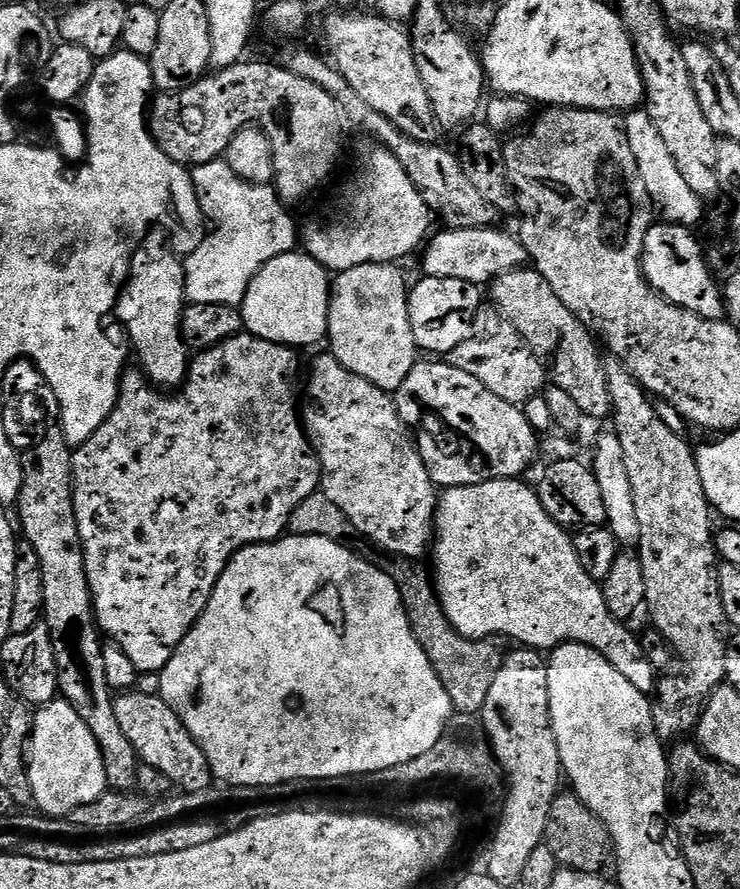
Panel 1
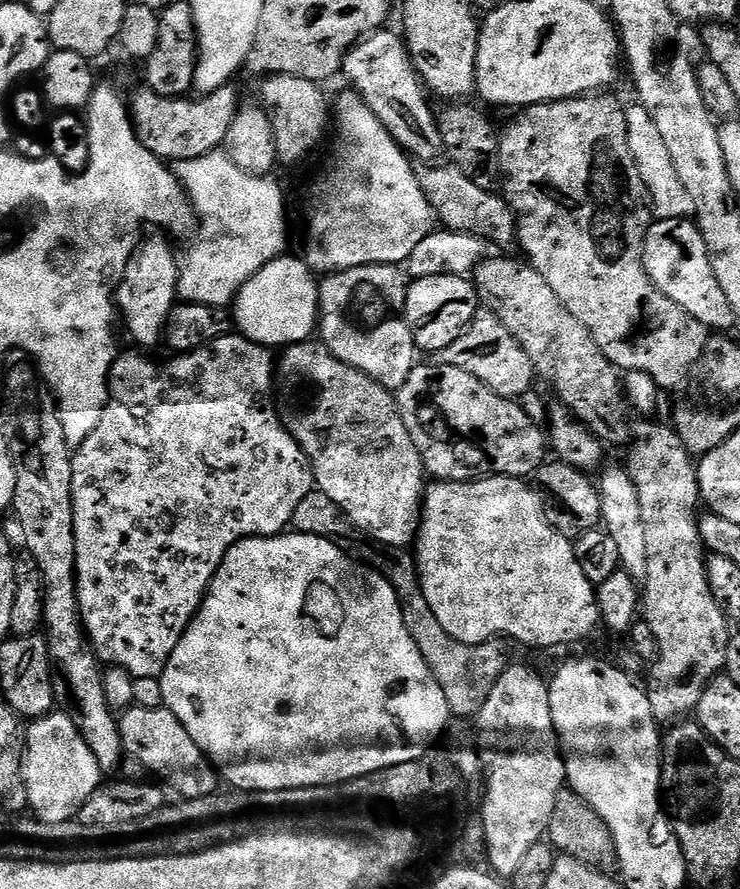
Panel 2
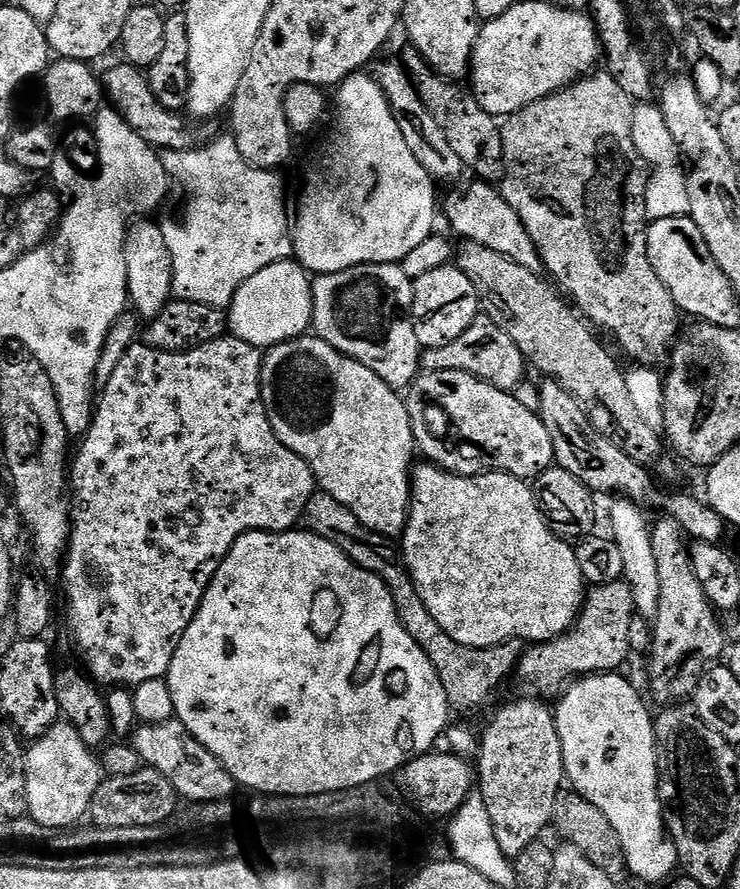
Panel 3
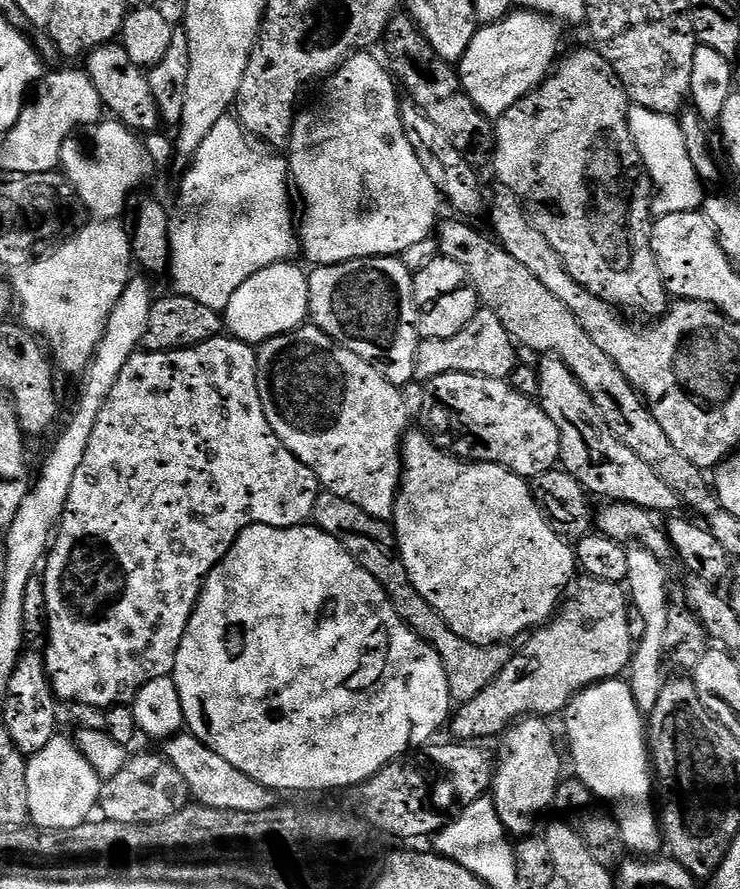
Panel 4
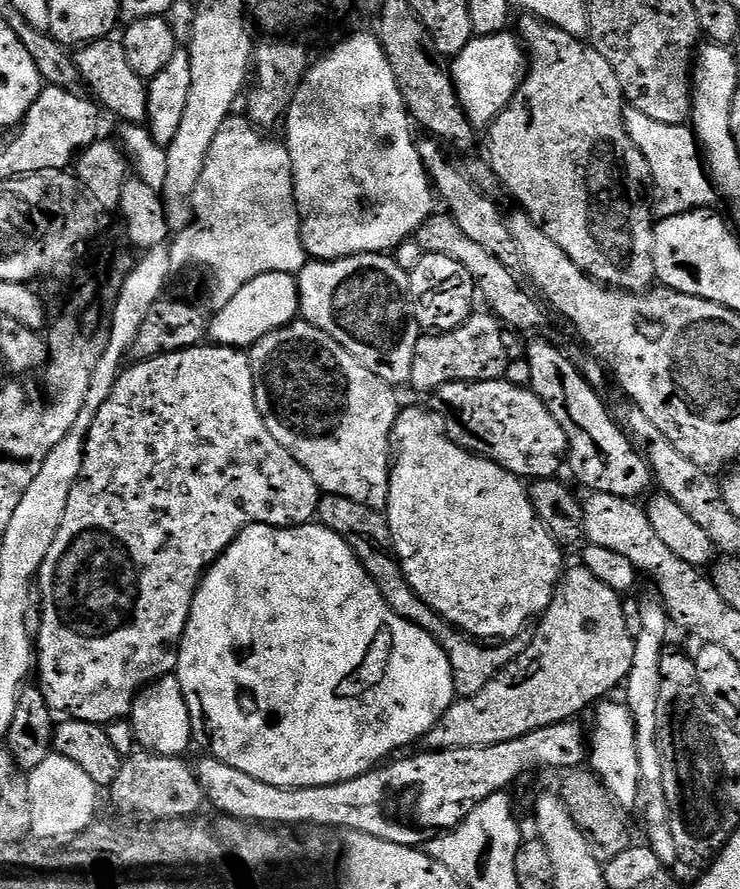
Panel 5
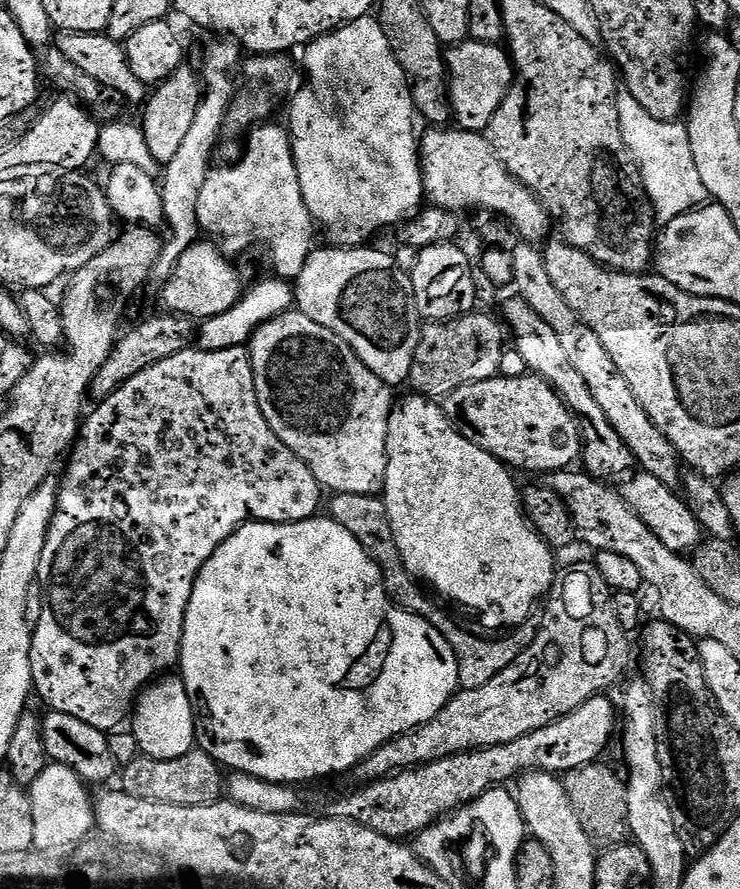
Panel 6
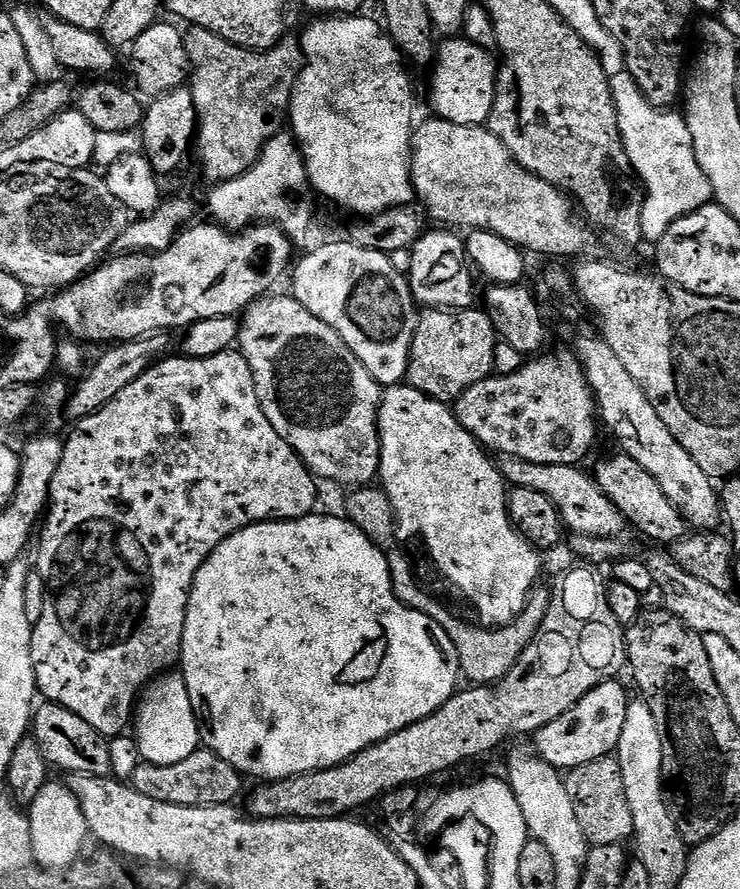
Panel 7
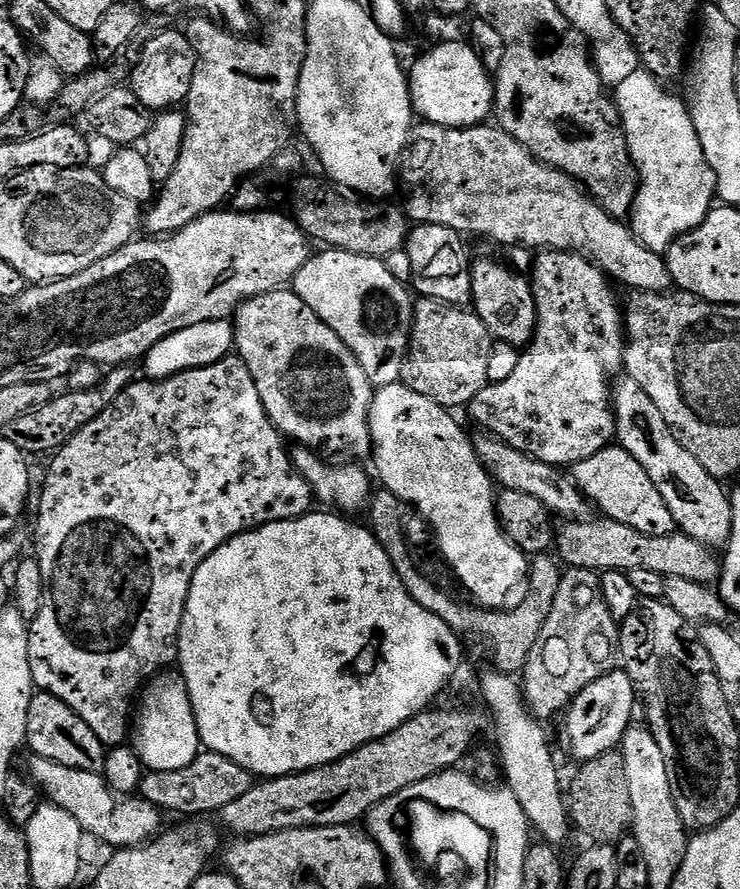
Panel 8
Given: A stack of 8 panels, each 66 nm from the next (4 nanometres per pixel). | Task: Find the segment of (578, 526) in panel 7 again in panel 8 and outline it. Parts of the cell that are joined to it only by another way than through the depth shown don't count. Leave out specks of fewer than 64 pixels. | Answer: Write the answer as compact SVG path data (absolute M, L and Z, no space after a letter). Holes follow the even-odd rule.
M480 430L475 434L477 436L471 437L474 450L480 461L484 463L484 468L488 471L489 476L500 488L522 490L524 493L532 495L533 498L538 498L538 502L545 504L560 518L582 520L589 515L590 503L587 497L563 467L535 460L534 457L527 456L522 450L514 450L514 446L502 442L491 432Z

